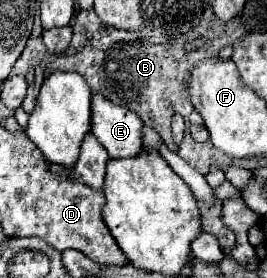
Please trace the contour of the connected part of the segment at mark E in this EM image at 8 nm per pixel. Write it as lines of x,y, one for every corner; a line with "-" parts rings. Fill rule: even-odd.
99,94
91,100
91,130
113,160
135,158
143,150
141,118

